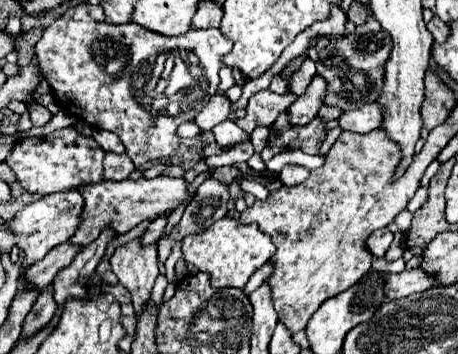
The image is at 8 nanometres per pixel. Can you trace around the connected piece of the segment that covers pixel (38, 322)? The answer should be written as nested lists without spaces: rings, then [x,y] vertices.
[[[48,286],[48,294],[44,294],[44,298],[38,298],[36,306],[32,306],[32,310],[28,312],[28,316],[24,318],[22,336],[24,338],[32,338],[42,328],[46,328],[50,324],[50,320],[54,318],[56,308],[58,308],[58,304],[52,298],[52,286]]]

